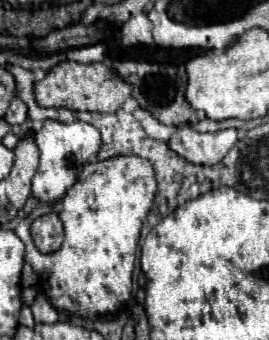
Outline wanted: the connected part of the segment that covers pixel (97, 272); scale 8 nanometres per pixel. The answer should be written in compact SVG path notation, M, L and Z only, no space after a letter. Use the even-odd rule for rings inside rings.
M112 156L108 160L96 160L96 162L88 162L84 164L84 176L78 178L78 182L68 190L68 194L64 196L62 202L50 206L50 204L38 204L36 210L30 212L30 216L26 218L28 222L36 220L38 216L42 214L48 214L48 212L56 212L64 224L64 242L62 242L62 248L54 254L40 254L36 248L26 248L26 264L32 266L36 278L38 278L38 288L48 296L48 300L52 302L52 306L56 310L62 310L62 312L70 312L74 316L82 316L84 320L98 320L100 316L104 314L112 314L112 316L118 316L120 308L130 300L130 294L132 294L132 270L134 270L134 260L136 260L136 248L138 248L138 240L140 240L140 228L142 228L142 222L146 220L152 204L154 204L154 196L156 196L156 174L154 174L154 168L152 164L148 164L148 160L140 158L140 156Z

